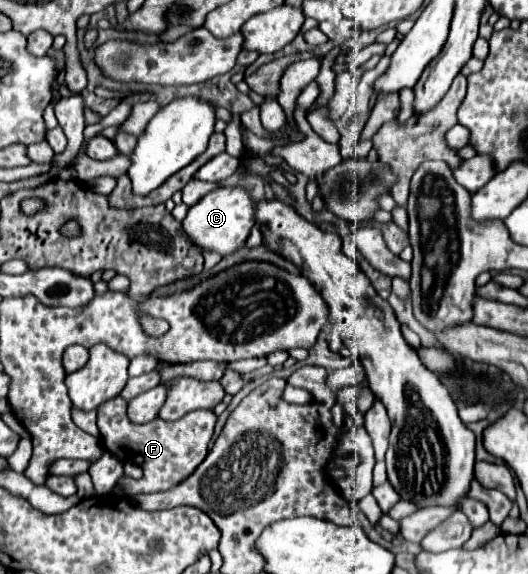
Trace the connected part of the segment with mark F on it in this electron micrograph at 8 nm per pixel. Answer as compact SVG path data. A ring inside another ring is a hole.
M116 396L110 402L104 402L98 408L98 422L100 422L100 436L104 440L104 448L114 454L122 462L132 462L144 470L144 478L132 484L122 486L126 496L136 496L140 492L160 492L168 490L174 484L188 478L198 464L208 454L208 442L214 434L216 414L212 410L194 410L180 418L178 422L162 422L160 418L148 424L130 424L126 418L126 400Z

